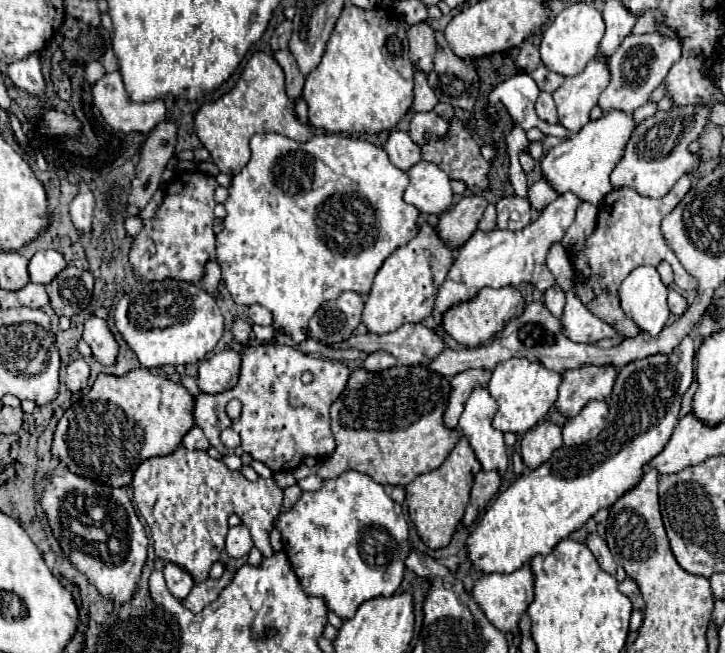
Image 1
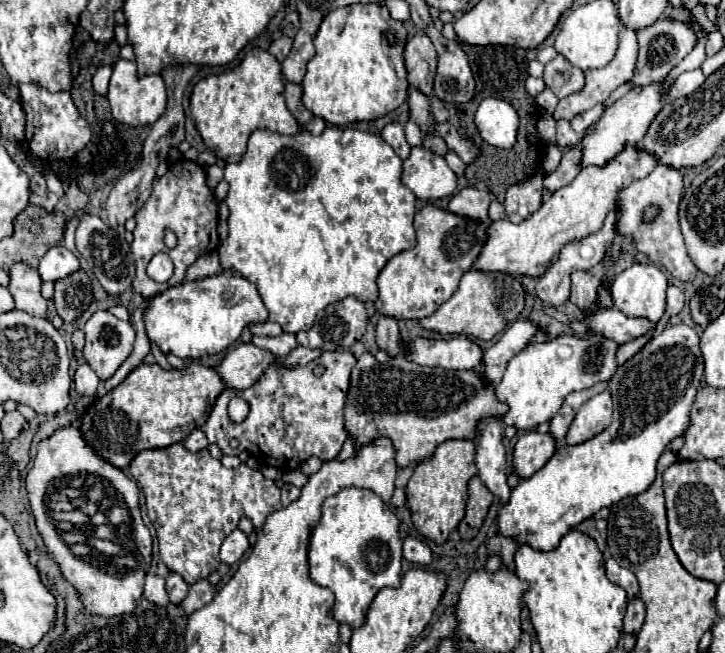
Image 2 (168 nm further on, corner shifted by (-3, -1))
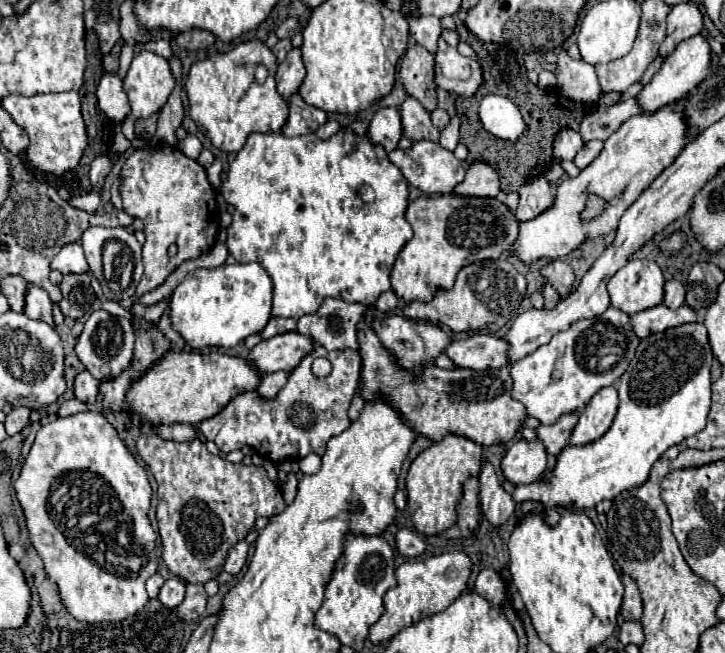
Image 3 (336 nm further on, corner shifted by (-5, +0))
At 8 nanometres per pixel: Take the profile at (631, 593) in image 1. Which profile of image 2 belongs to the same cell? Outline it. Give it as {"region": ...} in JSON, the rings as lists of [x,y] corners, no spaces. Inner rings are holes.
{"region":[[[637,596],[633,600],[627,602],[627,614],[625,614],[625,632],[633,632],[637,634],[639,628],[643,626],[645,620],[645,604],[643,600]]]}

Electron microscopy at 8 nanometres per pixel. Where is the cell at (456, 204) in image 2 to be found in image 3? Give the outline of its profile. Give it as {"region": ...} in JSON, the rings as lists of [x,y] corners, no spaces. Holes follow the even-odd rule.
{"region":[[[475,161],[467,167],[465,179],[455,187],[455,195],[475,195],[475,197],[497,197],[499,193],[499,173],[497,167],[485,161]]]}

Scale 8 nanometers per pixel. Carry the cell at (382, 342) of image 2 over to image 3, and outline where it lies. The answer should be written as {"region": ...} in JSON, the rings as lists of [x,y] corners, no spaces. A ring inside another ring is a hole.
{"region":[[[385,291],[379,295],[375,307],[381,311],[381,313],[389,313],[389,311],[395,311],[395,307],[401,305],[401,299],[395,295],[395,291]]]}

